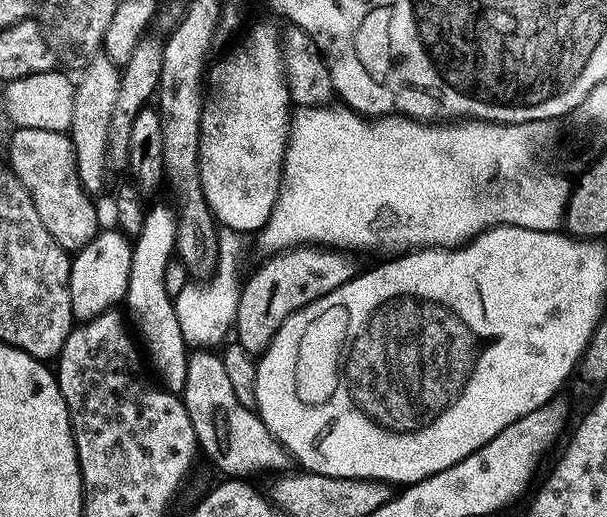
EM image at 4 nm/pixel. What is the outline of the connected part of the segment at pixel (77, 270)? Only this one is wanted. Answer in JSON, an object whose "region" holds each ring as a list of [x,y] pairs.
{"region":[[[101,229],[81,250],[75,251],[72,258],[68,287],[73,319],[96,318],[125,301],[133,243],[119,229],[111,229]]]}

